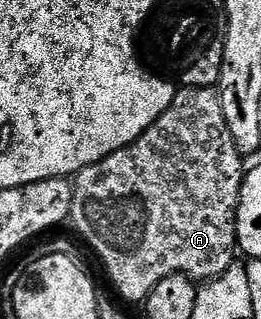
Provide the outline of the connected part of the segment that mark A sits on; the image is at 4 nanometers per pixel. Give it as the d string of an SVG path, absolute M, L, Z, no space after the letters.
M183 88L176 93L173 104L169 104L169 108L153 123L141 137L138 138L133 144L129 144L125 148L121 148L117 152L113 152L109 156L105 156L97 164L92 166L87 166L84 170L79 171L78 174L74 175L73 178L73 200L71 201L71 216L69 219L70 225L75 225L75 230L88 242L89 245L95 249L95 254L97 257L103 261L103 266L107 269L107 274L111 277L111 282L115 285L115 290L123 298L128 298L131 302L142 303L150 294L153 292L153 288L157 288L157 284L161 284L161 280L165 280L169 276L174 274L185 274L188 278L192 280L210 280L217 277L219 274L224 274L224 272L229 269L233 263L236 261L235 254L237 255L237 243L235 240L235 221L237 220L237 208L239 207L239 197L241 196L241 184L243 183L243 175L245 173L245 162L244 155L239 153L239 150L235 147L235 141L233 136L229 132L229 124L225 120L225 112L223 111L223 101L219 98L219 90L215 88L197 88L196 90L190 88Z

